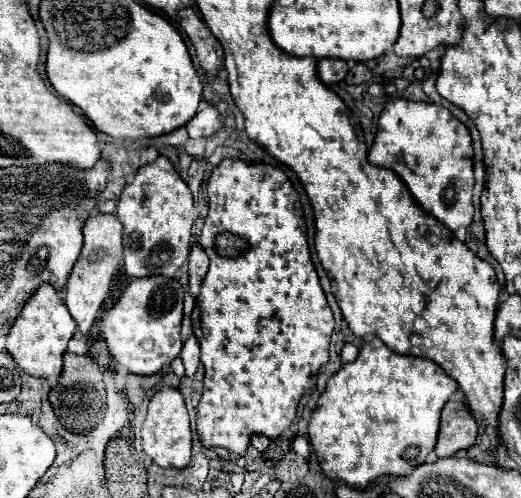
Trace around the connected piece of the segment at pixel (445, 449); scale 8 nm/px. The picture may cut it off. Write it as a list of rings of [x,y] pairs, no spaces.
[[[449,400],[441,414],[441,430],[437,438],[437,456],[447,458],[459,450],[467,450],[475,444],[477,422],[465,402]]]

